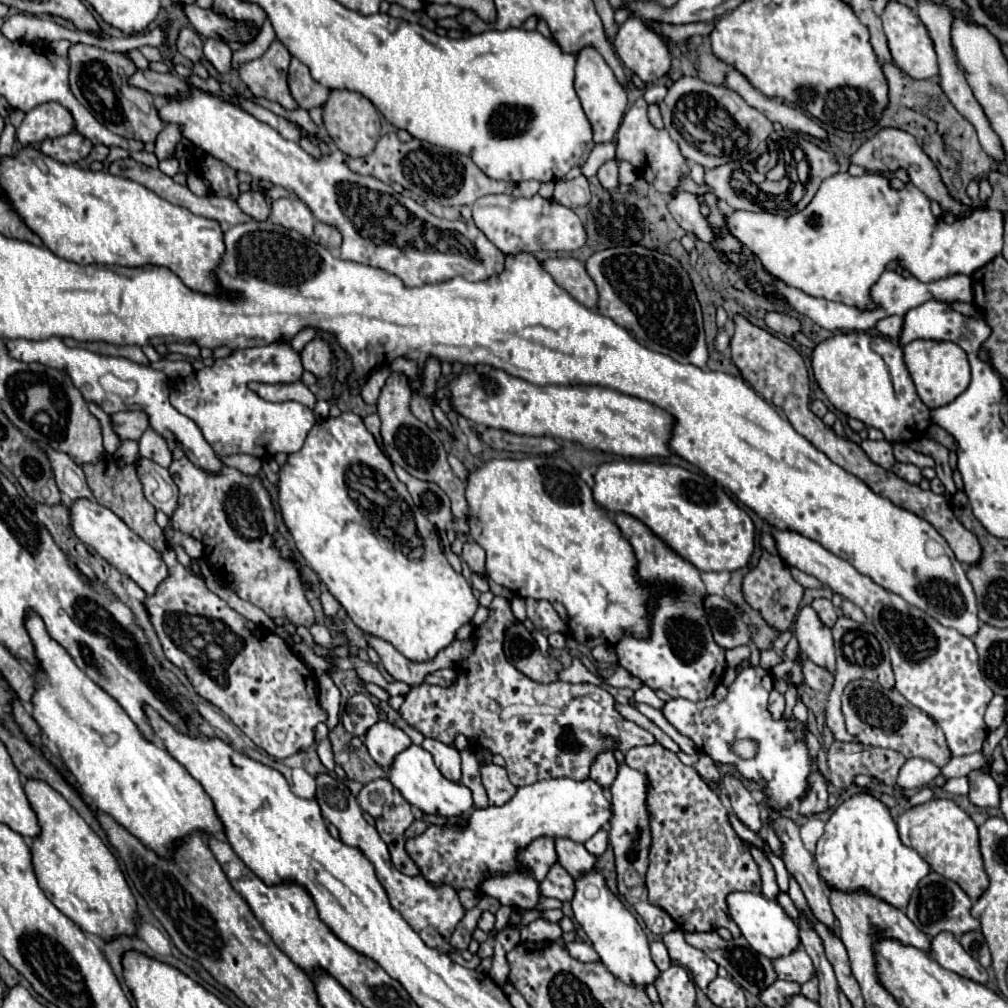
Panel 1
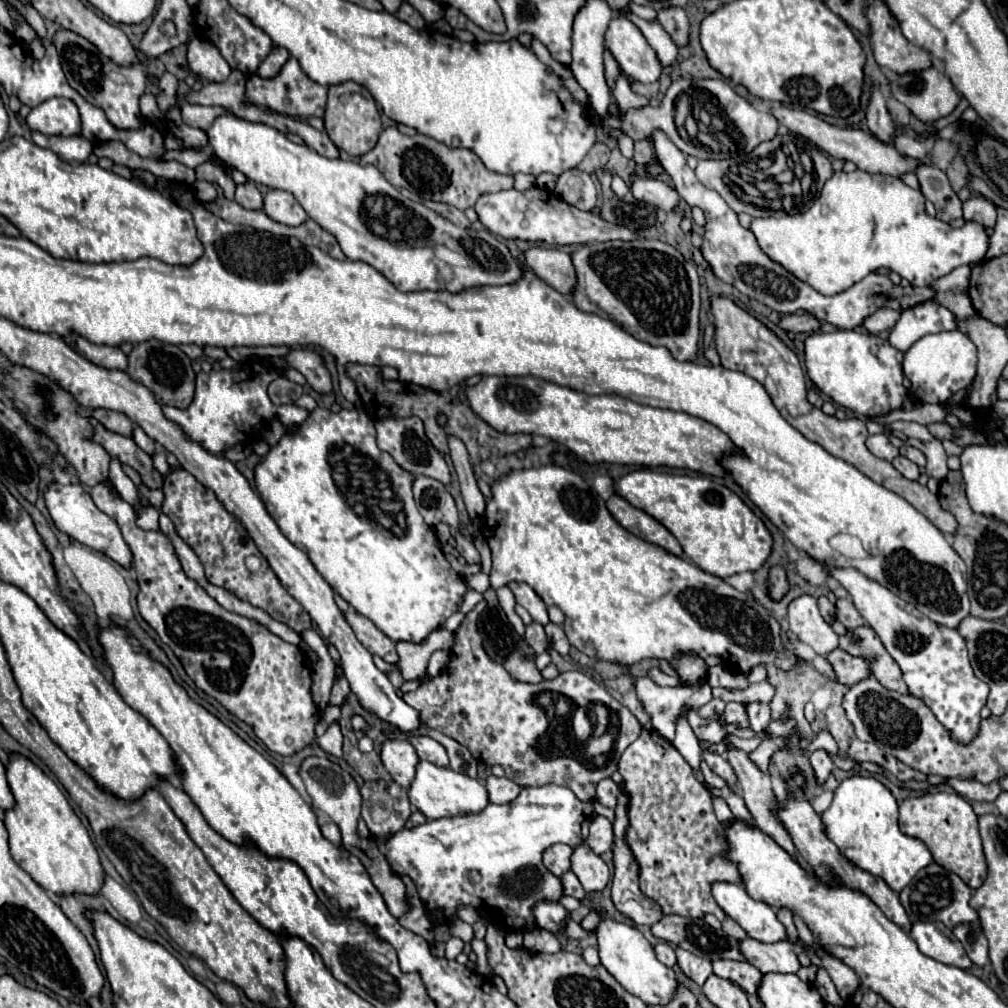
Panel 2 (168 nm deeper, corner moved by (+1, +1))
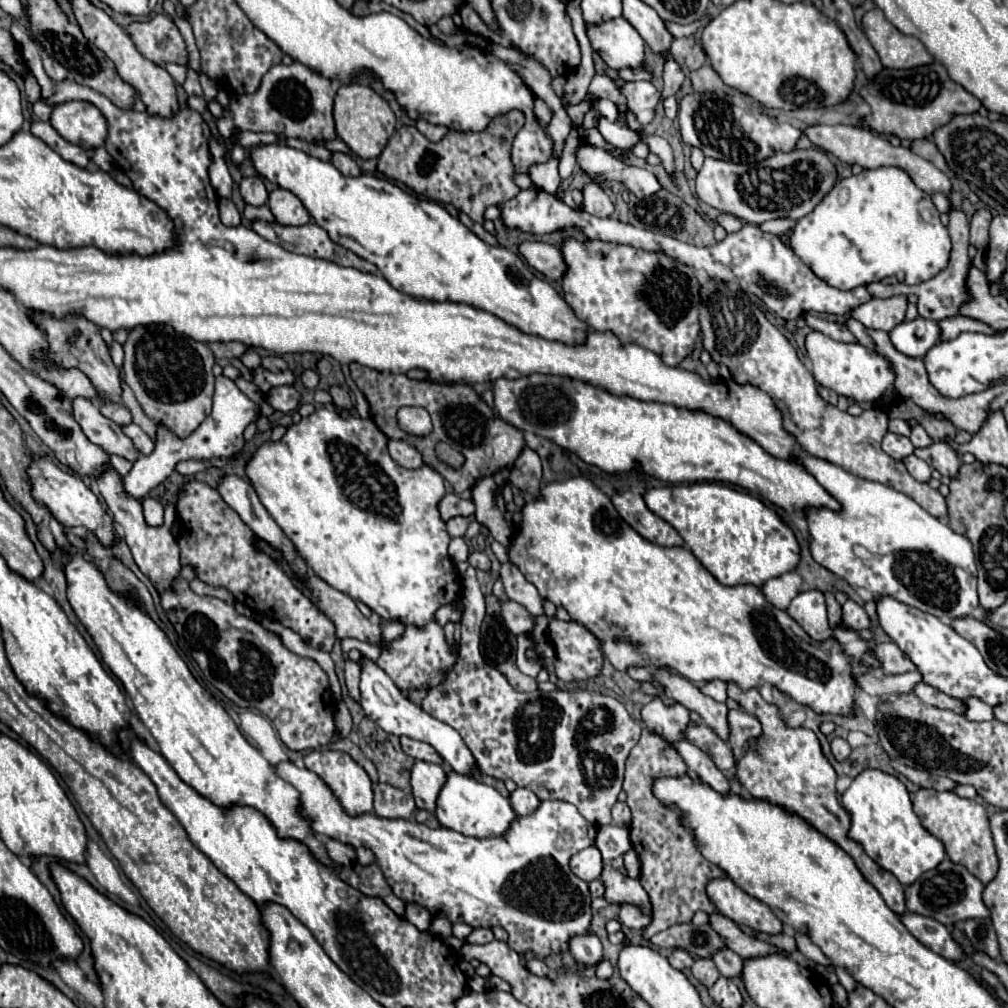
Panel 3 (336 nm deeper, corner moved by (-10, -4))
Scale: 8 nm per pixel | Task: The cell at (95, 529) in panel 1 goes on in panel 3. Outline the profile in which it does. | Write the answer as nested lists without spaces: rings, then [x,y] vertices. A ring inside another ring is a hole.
[[[48,457],[34,459],[32,465],[30,465],[30,469],[28,469],[28,475],[30,475],[30,481],[32,481],[32,495],[34,495],[34,499],[38,503],[46,505],[52,511],[52,515],[66,529],[82,527],[82,529],[94,533],[104,547],[112,547],[118,541],[116,529],[114,529],[114,521],[112,521],[110,513],[102,507],[102,503],[98,501],[98,497],[84,485],[84,481],[78,475],[70,475],[70,473],[62,471]]]

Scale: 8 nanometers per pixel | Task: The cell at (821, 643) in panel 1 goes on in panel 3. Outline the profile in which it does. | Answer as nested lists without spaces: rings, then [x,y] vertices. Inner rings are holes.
[[[820,591],[798,593],[792,599],[788,613],[790,617],[794,617],[794,621],[798,621],[798,625],[802,625],[802,629],[806,629],[806,633],[814,641],[826,641],[834,637],[832,627],[828,623],[824,593]]]

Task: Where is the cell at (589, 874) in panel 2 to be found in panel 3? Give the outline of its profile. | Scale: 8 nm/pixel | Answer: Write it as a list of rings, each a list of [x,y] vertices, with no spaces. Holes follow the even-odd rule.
[[[604,863],[604,869],[602,869],[598,881],[602,881],[602,885],[606,889],[604,899],[608,903],[632,903],[632,905],[638,905],[644,911],[652,909],[650,901],[648,901],[648,895],[642,889],[640,881],[622,875],[610,863]]]

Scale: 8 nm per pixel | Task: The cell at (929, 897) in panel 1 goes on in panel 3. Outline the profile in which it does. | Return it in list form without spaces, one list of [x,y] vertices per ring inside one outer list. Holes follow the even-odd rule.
[[[944,859],[936,869],[926,871],[916,883],[906,887],[906,909],[910,913],[934,917],[940,923],[954,927],[956,923],[962,923],[968,919],[990,917],[990,911],[982,903],[982,893],[984,893],[982,881],[970,875],[966,867],[956,865],[950,859]]]

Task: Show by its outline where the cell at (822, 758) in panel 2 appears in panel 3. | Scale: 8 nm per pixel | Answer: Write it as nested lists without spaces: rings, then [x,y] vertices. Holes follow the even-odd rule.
[[[834,737],[832,741],[830,741],[830,749],[832,749],[832,755],[834,755],[834,759],[836,761],[844,761],[848,755],[850,755],[850,747],[848,747],[848,743],[846,743],[846,739],[842,739],[842,737]]]

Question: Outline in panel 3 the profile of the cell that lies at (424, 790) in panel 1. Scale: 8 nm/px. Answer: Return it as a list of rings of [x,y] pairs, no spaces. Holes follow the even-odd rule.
[[[448,771],[446,783],[442,785],[440,795],[436,799],[436,817],[438,817],[440,825],[454,829],[462,835],[496,837],[508,829],[512,819],[516,819],[516,813],[512,811],[510,801],[506,797],[502,797],[494,787],[484,785],[482,781],[478,781],[474,777]]]

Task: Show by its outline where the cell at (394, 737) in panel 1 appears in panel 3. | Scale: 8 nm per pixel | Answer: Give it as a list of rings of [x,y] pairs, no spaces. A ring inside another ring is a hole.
[[[414,761],[414,767],[410,771],[410,785],[412,785],[416,807],[434,811],[436,797],[444,781],[446,781],[444,767],[432,765],[426,761]]]

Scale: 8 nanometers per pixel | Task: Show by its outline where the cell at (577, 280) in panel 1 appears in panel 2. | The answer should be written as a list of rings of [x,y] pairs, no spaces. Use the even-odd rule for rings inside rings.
[[[533,246],[533,248],[525,250],[523,256],[525,256],[525,264],[543,282],[553,286],[561,294],[571,294],[573,292],[573,288],[577,284],[577,276],[575,276],[571,256],[567,252],[557,250],[557,248]]]

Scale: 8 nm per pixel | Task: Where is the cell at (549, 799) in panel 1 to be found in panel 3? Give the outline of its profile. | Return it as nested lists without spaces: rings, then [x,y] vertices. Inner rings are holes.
[[[288,761],[288,763],[280,763],[280,765],[276,767],[276,771],[278,771],[278,775],[280,775],[284,781],[288,781],[290,785],[294,785],[294,787],[298,789],[300,801],[302,801],[302,815],[306,815],[306,817],[312,821],[312,829],[314,829],[318,835],[328,835],[328,837],[332,837],[332,839],[336,839],[336,841],[342,841],[342,843],[348,843],[348,845],[354,845],[354,847],[360,847],[360,845],[370,847],[370,849],[374,851],[374,855],[376,855],[378,867],[382,869],[382,873],[386,871],[386,881],[388,881],[388,885],[392,887],[394,895],[400,897],[402,901],[406,901],[406,903],[424,905],[424,907],[432,913],[432,917],[446,917],[446,919],[450,919],[452,923],[466,923],[466,925],[470,925],[470,927],[496,927],[496,925],[500,925],[500,927],[504,927],[504,929],[508,931],[508,935],[510,935],[510,937],[508,937],[508,943],[510,943],[510,947],[512,947],[516,953],[532,951],[532,953],[534,953],[536,957],[540,957],[540,959],[544,959],[546,955],[556,953],[556,951],[566,951],[566,949],[568,949],[568,943],[566,943],[566,941],[568,941],[570,937],[588,931],[590,919],[592,919],[592,909],[590,909],[590,901],[592,901],[592,899],[590,899],[590,893],[588,893],[588,883],[582,881],[582,879],[578,879],[578,877],[570,871],[568,861],[570,861],[570,857],[572,857],[574,853],[578,853],[578,851],[582,851],[582,849],[586,849],[586,847],[592,847],[592,845],[596,843],[596,825],[590,823],[590,821],[586,821],[586,819],[578,813],[578,809],[576,809],[574,805],[570,805],[570,803],[566,803],[566,801],[558,801],[558,799],[542,801],[534,813],[530,813],[530,815],[526,815],[526,817],[516,817],[516,819],[510,823],[510,827],[506,829],[504,835],[500,835],[500,837],[478,839],[478,837],[466,837],[466,835],[462,835],[462,833],[458,833],[458,831],[452,831],[452,829],[446,829],[446,827],[430,829],[430,827],[426,827],[426,825],[422,825],[422,823],[416,823],[414,819],[408,819],[408,821],[404,821],[404,819],[382,819],[382,817],[376,817],[374,813],[366,813],[366,815],[360,815],[360,817],[350,817],[350,815],[344,813],[344,809],[340,807],[338,799],[334,797],[334,793],[326,787],[326,783],[324,783],[316,773],[312,773],[312,771],[308,771],[308,769],[298,769],[298,767],[296,767],[294,763],[290,763],[290,761]]]

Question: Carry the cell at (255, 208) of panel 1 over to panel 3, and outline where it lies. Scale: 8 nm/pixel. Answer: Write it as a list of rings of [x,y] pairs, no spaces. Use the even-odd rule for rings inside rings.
[[[246,177],[240,183],[240,193],[248,205],[262,207],[268,203],[268,191],[260,177]]]

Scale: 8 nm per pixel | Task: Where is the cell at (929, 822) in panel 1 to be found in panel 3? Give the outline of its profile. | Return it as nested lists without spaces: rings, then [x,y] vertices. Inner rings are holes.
[[[920,789],[912,795],[914,813],[918,815],[922,827],[938,837],[944,843],[946,855],[950,861],[964,865],[974,877],[978,877],[984,885],[988,885],[998,873],[998,857],[994,851],[994,841],[988,825],[988,813],[984,805],[974,799],[962,799],[952,791],[934,791],[934,789]]]

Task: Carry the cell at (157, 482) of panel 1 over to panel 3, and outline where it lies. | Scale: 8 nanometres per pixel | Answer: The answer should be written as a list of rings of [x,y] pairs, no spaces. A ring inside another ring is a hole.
[[[76,397],[72,401],[72,407],[74,407],[74,419],[80,423],[84,435],[92,443],[100,445],[106,455],[120,455],[132,463],[140,457],[130,437],[126,437],[122,429],[114,425],[114,421],[106,419],[92,401],[84,397]]]

